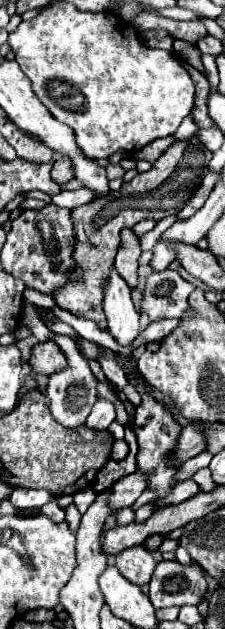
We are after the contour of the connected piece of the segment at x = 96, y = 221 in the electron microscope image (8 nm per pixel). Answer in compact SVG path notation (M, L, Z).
M191 137L191 139L183 139L183 141L175 141L155 163L149 171L145 173L137 173L133 181L123 183L119 189L119 201L117 203L117 191L109 191L105 197L93 199L87 205L75 207L73 213L73 225L75 225L75 253L73 259L77 263L77 267L73 269L73 283L61 287L59 291L55 291L53 299L55 303L77 315L77 317L85 317L85 319L93 319L101 329L107 329L107 319L103 315L101 309L101 301L103 301L103 289L101 289L101 281L103 277L107 277L109 267L113 265L117 247L119 247L119 233L125 227L133 227L135 223L143 221L143 219L155 219L161 221L169 215L177 215L183 205L189 201L191 193L195 193L195 189L199 187L199 181L203 181L203 177L209 171L209 157L205 155L207 151L203 149L203 145L199 145L199 137Z

